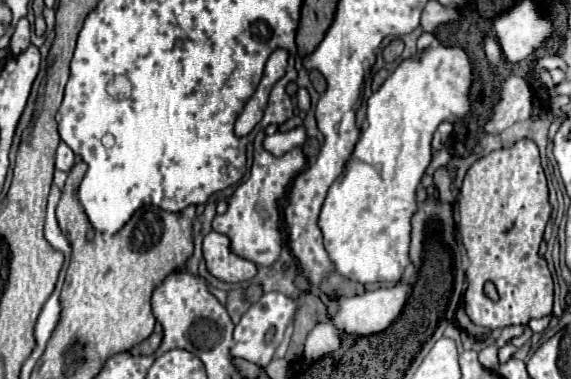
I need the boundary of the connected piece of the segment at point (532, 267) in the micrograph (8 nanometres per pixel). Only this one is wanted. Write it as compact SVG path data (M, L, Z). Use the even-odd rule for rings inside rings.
M524 139L510 149L498 149L480 157L464 177L456 212L458 233L470 257L466 270L468 289L464 295L470 319L476 325L496 329L504 325L528 325L530 319L550 315L552 277L546 261L538 255L538 247L552 207L538 147L530 139ZM486 281L496 285L498 303L492 303L484 295Z

